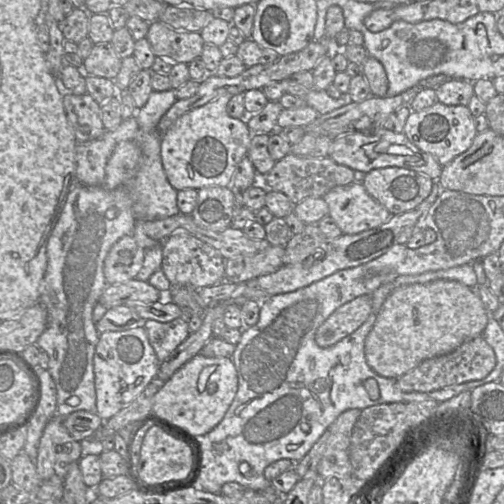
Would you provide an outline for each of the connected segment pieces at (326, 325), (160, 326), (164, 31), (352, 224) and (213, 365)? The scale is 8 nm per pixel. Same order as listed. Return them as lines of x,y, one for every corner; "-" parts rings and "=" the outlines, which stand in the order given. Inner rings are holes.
362,295
337,308
317,329
315,342
330,347
353,333
372,312
371,296
=
183,316
170,322
148,319
144,322
144,327
160,362
165,361
190,335
188,321
=
161,21
150,23
146,38
155,56
172,63
189,64
200,58
205,45
199,32
178,31
=
361,182
337,186
324,195
329,214
343,234
358,234
385,223
390,212
369,195
=
200,353
186,362
178,369
173,376
167,380
163,387
154,395
151,413
153,416
161,418
177,426
179,429
189,434
193,438
204,435
211,431
224,417
229,406
233,402
238,390
238,376
235,365
230,357
205,357
-
216,383
215,393
208,392
208,385

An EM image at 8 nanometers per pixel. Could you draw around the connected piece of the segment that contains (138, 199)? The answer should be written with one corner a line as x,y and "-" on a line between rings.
175,90
169,91
152,91
149,96
147,103
137,110
135,117
137,119
139,130
137,133
137,137
135,140
139,147
141,148
141,159
139,166
135,172
135,174
131,177
131,179
121,187
116,189
107,189
104,186
86,186
79,182
76,183
75,187
68,193
66,196
65,202
62,206
58,219
52,229
52,232
49,235
47,240
47,266
44,277
41,281
40,286
40,297
39,303
42,304
46,311
47,311
47,326
43,333
39,336
36,344
44,351
47,352
49,356
49,363
48,363
48,371
53,378
56,389
57,389
57,414
61,417
66,417
69,414
78,411
78,410
85,410
91,413
97,413
97,406
96,406
96,389
95,389
95,376
94,376
94,367
93,367
93,358
96,349
96,345
99,340
99,332
96,329
95,322
92,318
92,313
95,305
98,302
100,295
102,294
103,290
107,286
107,282
104,276
103,267
104,267
104,260
113,246
115,242
117,242
121,237
125,235
133,235
133,230
136,224
136,221
143,220
143,221
150,221
155,219
161,219
170,217
180,213
179,208
177,206
177,194
178,191
169,183
165,170
163,168
162,159
161,159
161,139
162,136
158,133
157,125
164,114
172,107
172,105
177,101
177,97
175,94

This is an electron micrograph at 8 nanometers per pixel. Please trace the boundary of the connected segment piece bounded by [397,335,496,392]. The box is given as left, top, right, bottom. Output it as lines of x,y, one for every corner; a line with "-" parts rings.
482,335
461,344
454,351
422,361
418,366
397,379
397,385
403,392
431,392
464,382
485,378
496,365
493,348

